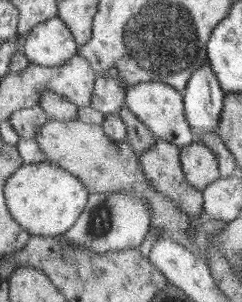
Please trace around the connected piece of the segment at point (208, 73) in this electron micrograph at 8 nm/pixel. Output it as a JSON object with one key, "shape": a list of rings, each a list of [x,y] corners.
{"shape":[[[204,58],[203,63],[190,75],[186,89],[181,93],[185,104],[186,119],[198,143],[209,133],[216,131],[221,117],[225,93],[214,69]]]}

